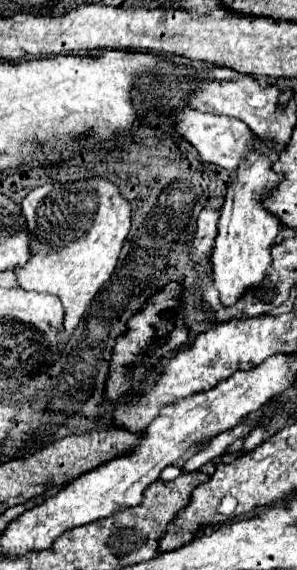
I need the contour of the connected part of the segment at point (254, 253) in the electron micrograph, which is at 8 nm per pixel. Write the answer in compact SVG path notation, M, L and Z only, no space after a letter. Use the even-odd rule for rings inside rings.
M253 151L247 157L247 163L237 169L237 179L225 195L211 265L215 289L219 291L221 303L227 307L235 305L247 293L247 289L259 285L271 267L271 247L279 235L281 223L277 217L263 211L259 199L263 199L263 195L269 193L279 183L279 179L281 175L273 173L271 169L271 159L267 159L267 155L261 151Z

